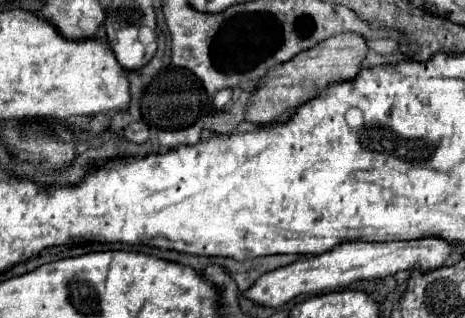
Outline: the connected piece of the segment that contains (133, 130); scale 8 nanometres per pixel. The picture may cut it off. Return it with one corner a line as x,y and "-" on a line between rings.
131,122
127,128
123,128
123,136
131,142
145,142
149,138
149,128
145,122

